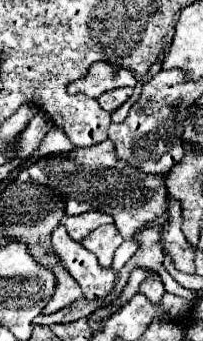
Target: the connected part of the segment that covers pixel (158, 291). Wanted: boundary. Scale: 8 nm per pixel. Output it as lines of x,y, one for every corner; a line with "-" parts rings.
150,273
142,285
140,285
140,292
142,292
154,305
158,305
166,292
164,285
156,273

